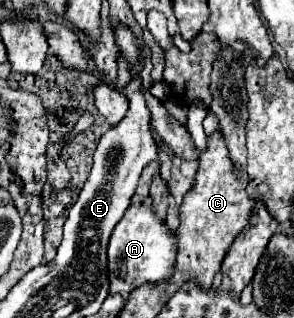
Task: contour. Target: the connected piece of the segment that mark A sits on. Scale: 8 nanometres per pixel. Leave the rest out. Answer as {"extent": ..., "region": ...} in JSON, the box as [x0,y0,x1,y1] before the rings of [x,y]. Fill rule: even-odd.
{"extent":[108,200,178,296],"region":[[[150,200],[142,204],[132,204],[126,210],[122,222],[114,228],[108,244],[108,272],[110,272],[110,294],[128,296],[134,288],[146,282],[162,282],[174,272],[178,242],[176,234],[158,218],[152,210]]]}

